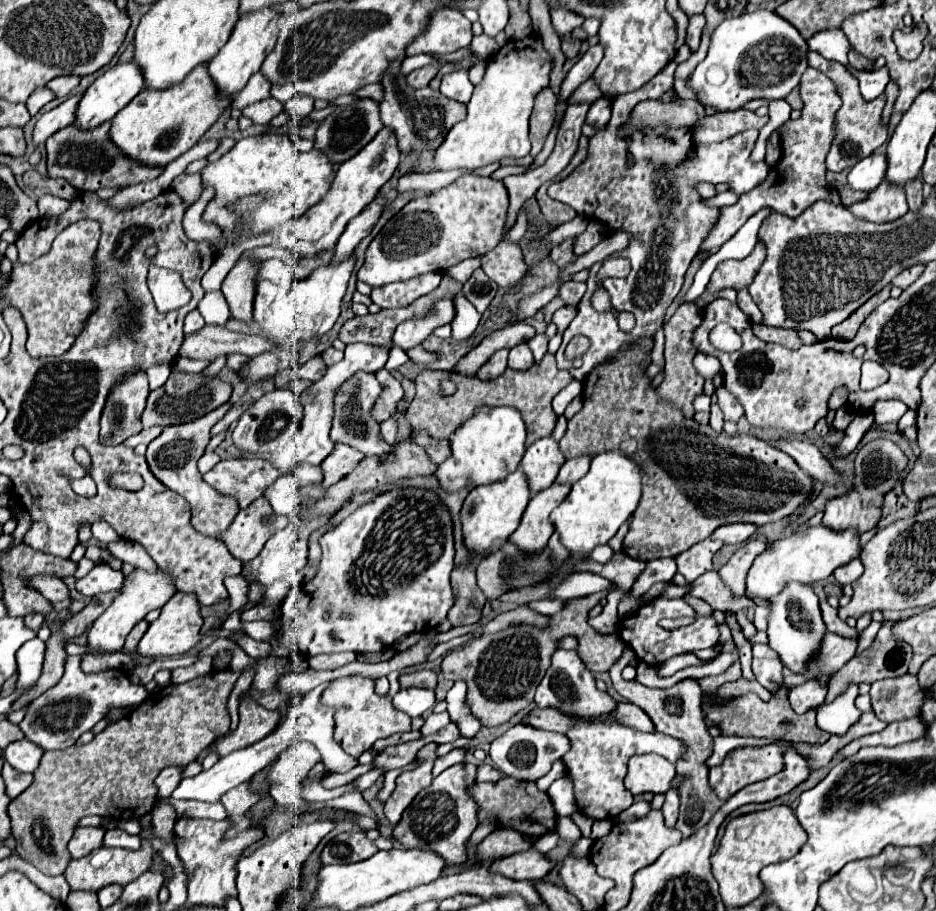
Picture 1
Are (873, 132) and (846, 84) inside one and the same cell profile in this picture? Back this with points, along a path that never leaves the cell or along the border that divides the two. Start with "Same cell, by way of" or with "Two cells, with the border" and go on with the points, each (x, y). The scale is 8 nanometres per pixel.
Same cell, by way of (859, 107)

